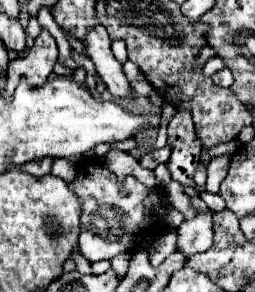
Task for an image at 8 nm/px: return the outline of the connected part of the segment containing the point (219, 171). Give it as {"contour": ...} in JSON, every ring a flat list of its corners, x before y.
{"contour":[[223,155,223,157,211,159,207,163,207,183,205,183,205,191,219,193,219,185,225,179,227,169,229,169,229,159,231,159,231,155]]}

